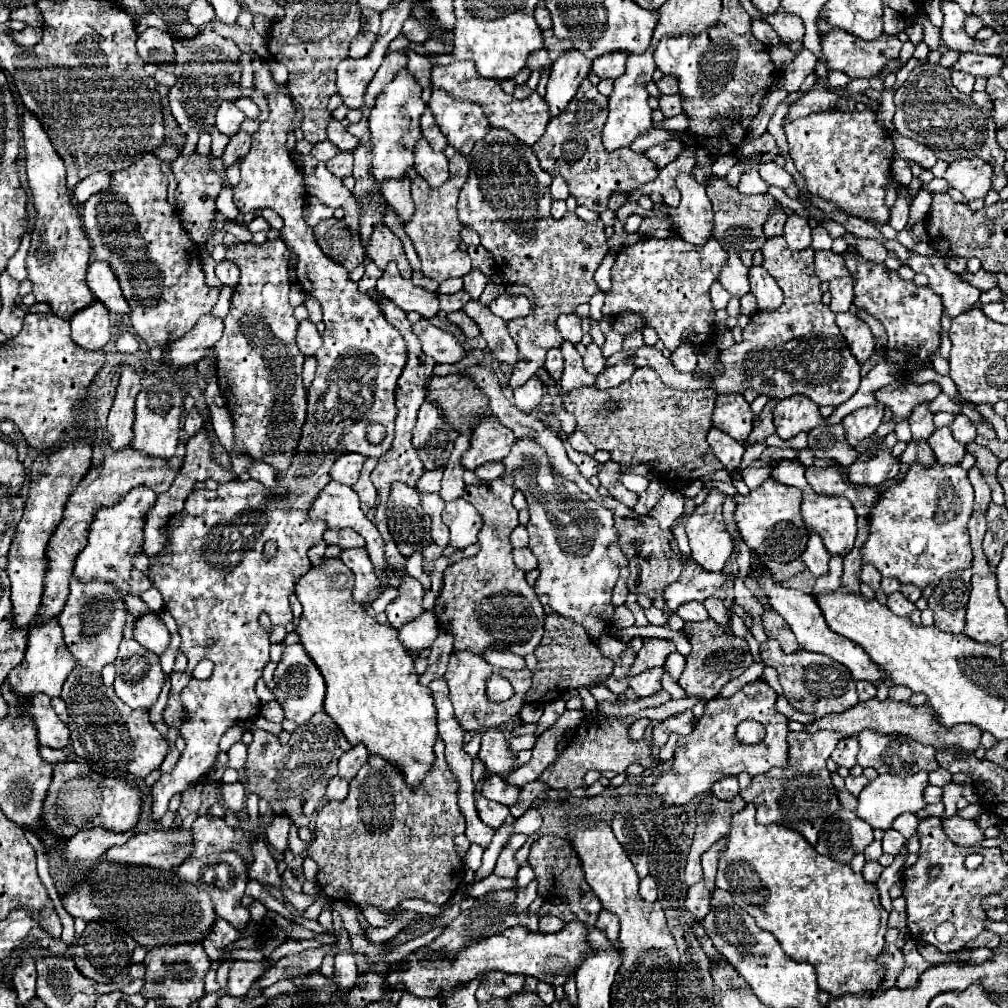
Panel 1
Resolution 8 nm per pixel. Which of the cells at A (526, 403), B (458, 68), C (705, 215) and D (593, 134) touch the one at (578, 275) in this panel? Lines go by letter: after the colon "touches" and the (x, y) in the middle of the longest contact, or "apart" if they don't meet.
A: touches (524, 382)
B: touches (512, 135)
C: apart
D: touches (538, 163)

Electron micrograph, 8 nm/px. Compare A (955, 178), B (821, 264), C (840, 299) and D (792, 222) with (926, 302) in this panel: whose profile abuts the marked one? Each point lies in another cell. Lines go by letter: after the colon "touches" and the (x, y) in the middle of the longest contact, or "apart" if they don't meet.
A: apart
B: touches (845, 265)
C: touches (853, 287)
D: apart

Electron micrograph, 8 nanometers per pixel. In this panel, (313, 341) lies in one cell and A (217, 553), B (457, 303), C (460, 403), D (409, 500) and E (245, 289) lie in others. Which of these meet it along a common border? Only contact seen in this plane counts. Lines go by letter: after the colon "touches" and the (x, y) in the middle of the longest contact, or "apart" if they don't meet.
A: touches (321, 345)
B: apart
C: apart
D: apart
E: touches (296, 342)

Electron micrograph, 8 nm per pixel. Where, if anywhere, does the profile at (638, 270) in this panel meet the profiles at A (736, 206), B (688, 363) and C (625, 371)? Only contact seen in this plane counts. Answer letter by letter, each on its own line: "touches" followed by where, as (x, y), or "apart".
A: touches (721, 245)
B: touches (683, 343)
C: apart

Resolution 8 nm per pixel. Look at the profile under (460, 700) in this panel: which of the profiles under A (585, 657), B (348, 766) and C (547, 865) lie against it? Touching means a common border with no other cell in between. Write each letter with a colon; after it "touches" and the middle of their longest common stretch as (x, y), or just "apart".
A: touches (528, 688)
B: apart
C: apart

